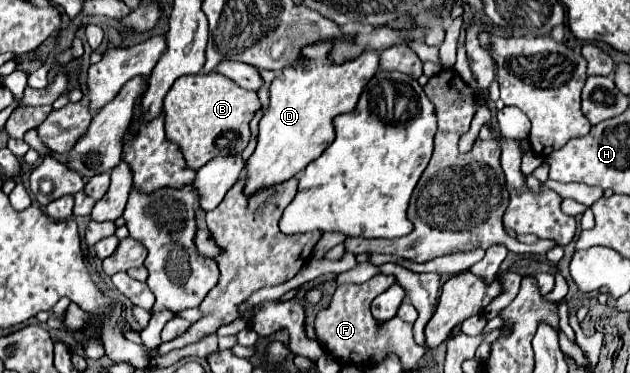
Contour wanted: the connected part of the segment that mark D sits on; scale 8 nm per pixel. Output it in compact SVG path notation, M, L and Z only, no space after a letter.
M329 41L303 47L301 55L307 57L307 63L283 69L281 77L271 83L271 103L259 121L259 141L245 165L247 195L295 177L317 159L335 141L333 119L357 105L363 87L379 69L379 51L367 49L357 59L337 65L329 59L331 49L333 43Z

